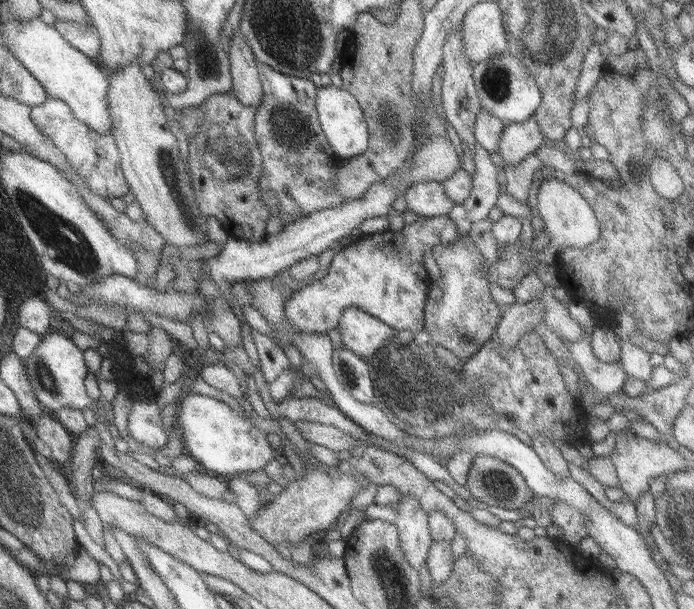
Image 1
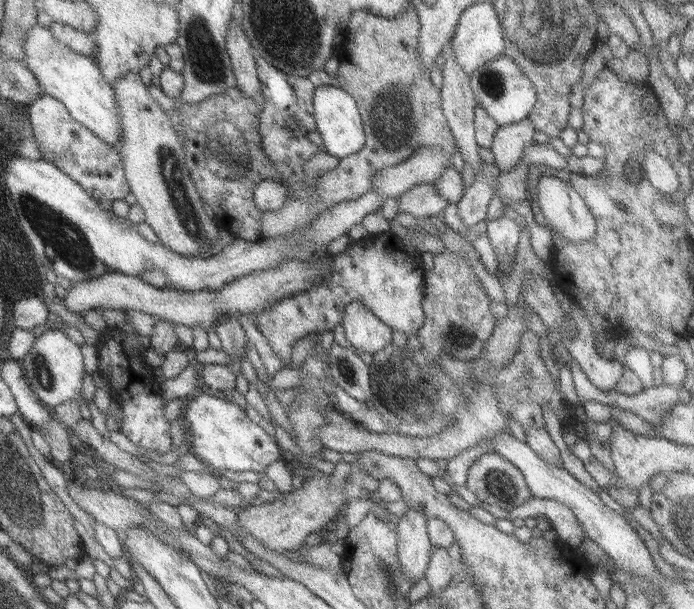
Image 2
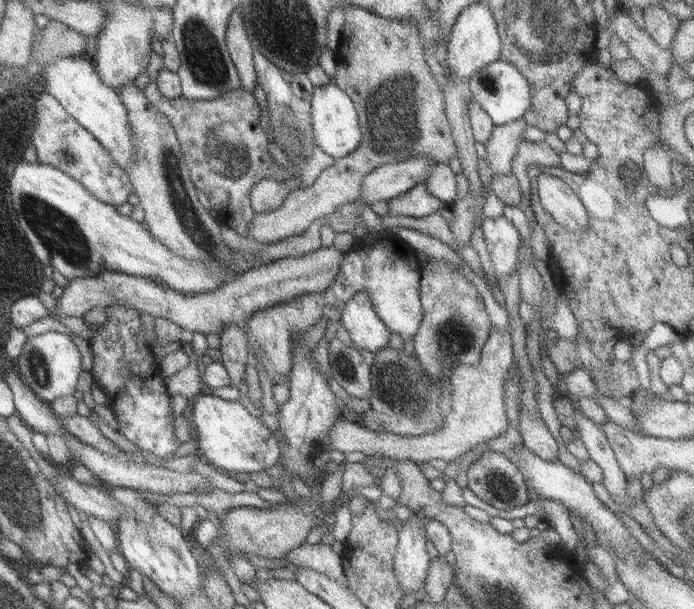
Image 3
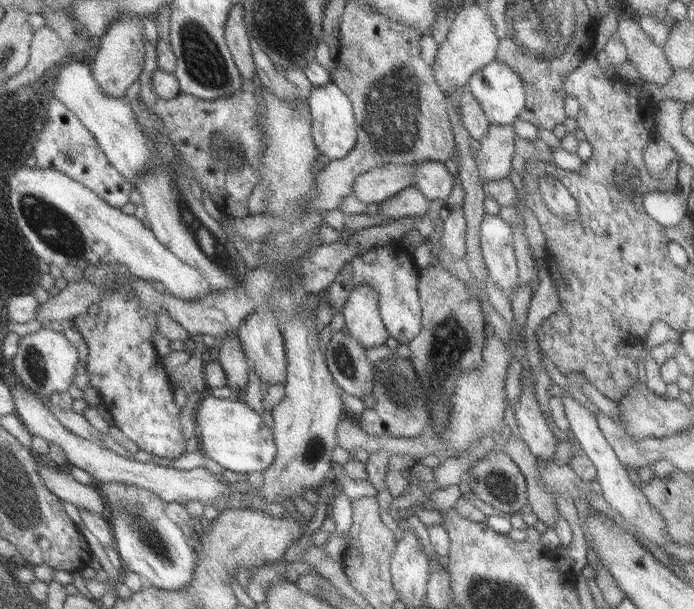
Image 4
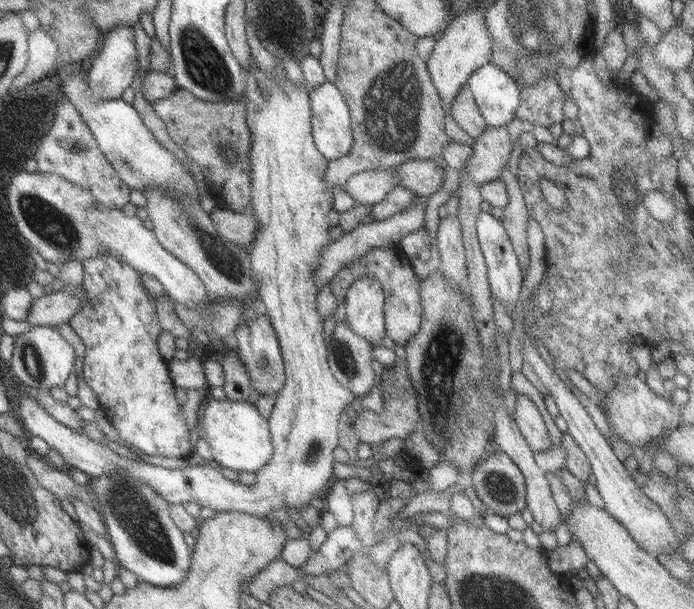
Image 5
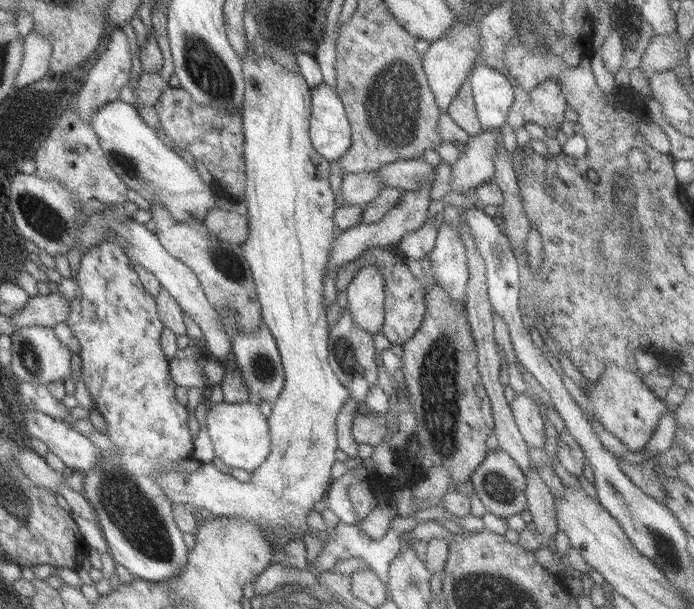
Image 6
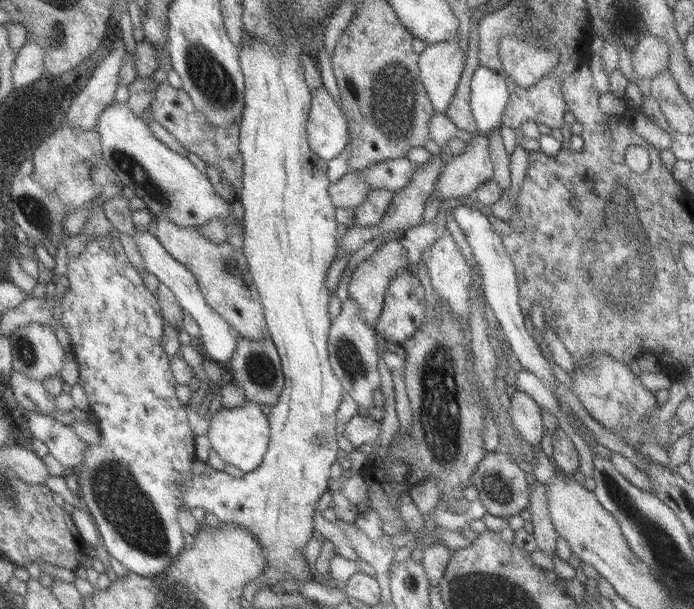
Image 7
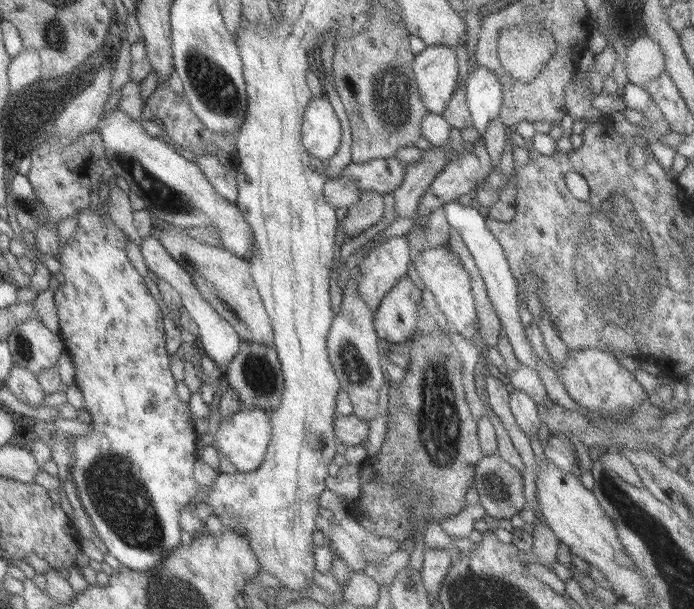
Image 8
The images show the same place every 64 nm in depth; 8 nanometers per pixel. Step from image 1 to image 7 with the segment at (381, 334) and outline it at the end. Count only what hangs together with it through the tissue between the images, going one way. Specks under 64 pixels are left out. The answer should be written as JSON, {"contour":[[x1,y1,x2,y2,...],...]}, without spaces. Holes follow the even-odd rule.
{"contour":[[399,238,389,239,382,242,376,251,364,261,357,264,356,268,350,275,347,283,348,297,354,300,354,304,359,307,359,315,361,319,371,327,375,328,375,321,379,317,379,311,382,310,382,301,385,297,389,280,393,274,406,270,407,255,405,254,405,247,399,243]]}

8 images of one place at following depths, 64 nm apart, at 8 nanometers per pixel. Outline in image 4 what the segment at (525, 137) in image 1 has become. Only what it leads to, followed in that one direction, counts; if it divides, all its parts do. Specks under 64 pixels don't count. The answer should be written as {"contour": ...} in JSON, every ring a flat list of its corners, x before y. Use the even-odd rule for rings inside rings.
{"contour":[[513,124,489,125,487,133,478,141,479,150,475,152,479,180,484,182,507,177,514,156,515,138]]}

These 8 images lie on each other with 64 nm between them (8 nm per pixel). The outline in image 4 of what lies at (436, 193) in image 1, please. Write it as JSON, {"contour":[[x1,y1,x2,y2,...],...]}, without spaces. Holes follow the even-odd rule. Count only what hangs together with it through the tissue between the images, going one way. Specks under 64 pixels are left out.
{"contour":[[409,186,381,201,378,206,379,216,390,219,408,216,421,217,426,214,429,208,429,200,423,198,419,190]]}

